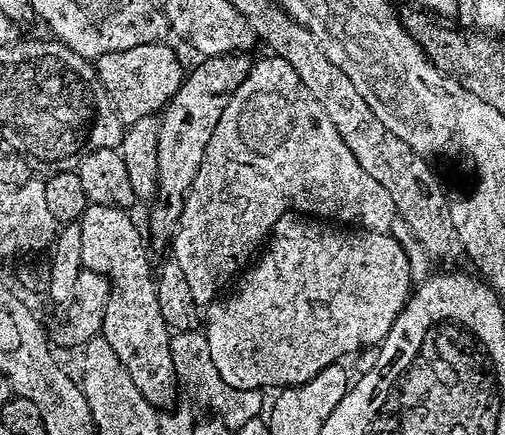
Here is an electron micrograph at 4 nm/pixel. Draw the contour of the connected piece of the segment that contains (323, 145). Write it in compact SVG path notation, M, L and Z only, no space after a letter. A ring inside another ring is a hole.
M267 49L260 54L245 57L242 63L244 64L240 68L240 75L237 78L235 75L228 92L234 92L234 89L242 94L250 92L246 136L248 156L234 156L236 160L203 159L202 166L198 168L196 186L176 228L178 266L197 292L217 289L233 273L231 270L236 265L239 267L249 257L248 249L257 245L256 237L260 233L261 237L271 227L278 212L283 210L295 206L311 208L340 220L382 227L387 227L388 221L396 218L394 196L390 196L389 189L385 189L385 186L361 165L360 159L348 145L347 138L340 132L329 110L315 91L308 87L294 61L288 61L281 53Z

